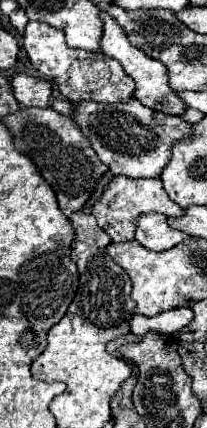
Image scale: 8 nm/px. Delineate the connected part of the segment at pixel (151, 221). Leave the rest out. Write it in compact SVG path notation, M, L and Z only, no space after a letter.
M143 214L137 220L137 230L135 230L135 240L155 252L163 252L173 248L175 244L185 240L185 234L179 230L173 230L163 214Z

